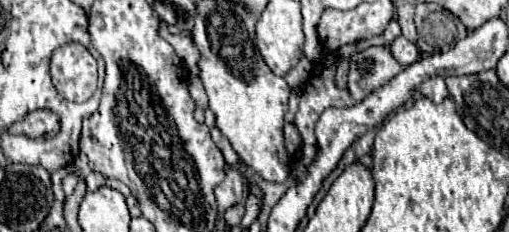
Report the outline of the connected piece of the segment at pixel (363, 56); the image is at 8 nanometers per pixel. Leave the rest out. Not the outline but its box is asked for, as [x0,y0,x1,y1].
[349,47,403,103]

